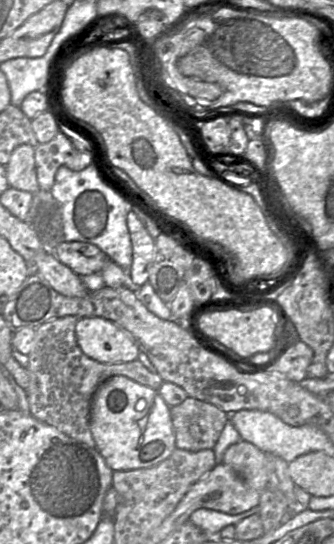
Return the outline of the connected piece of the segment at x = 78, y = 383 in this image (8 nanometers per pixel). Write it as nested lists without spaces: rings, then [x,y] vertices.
[[[65,316],[36,328],[34,346],[28,355],[29,364],[26,369],[30,382],[25,392],[30,413],[34,418],[90,447],[95,447],[90,429],[91,401],[103,382],[115,375],[122,375],[158,390],[164,380],[159,374],[150,372],[138,359],[131,362],[105,364],[86,356],[76,340],[75,328],[78,319],[76,316]]]

